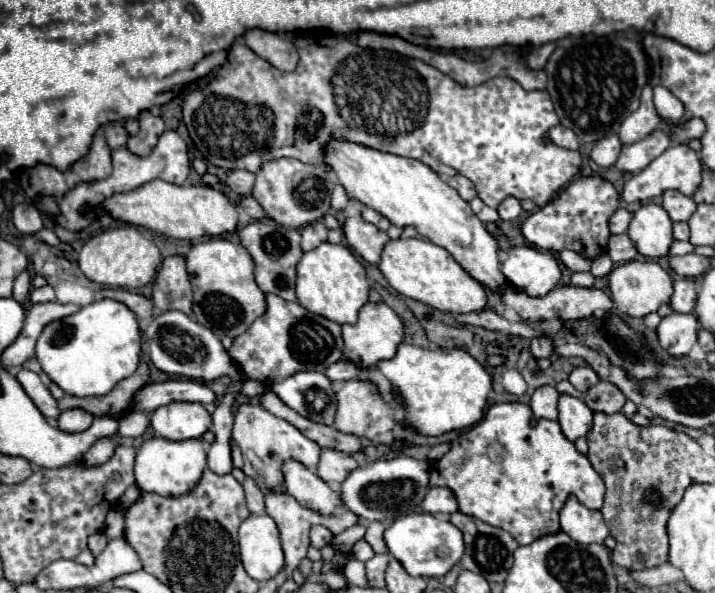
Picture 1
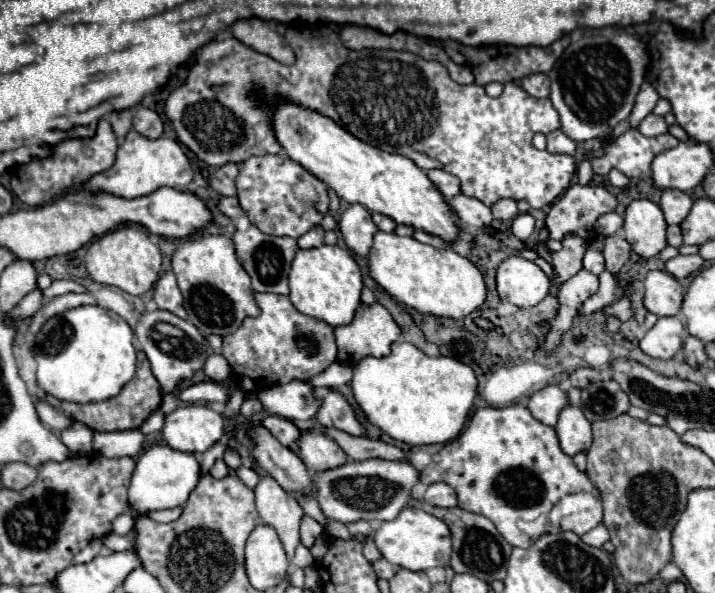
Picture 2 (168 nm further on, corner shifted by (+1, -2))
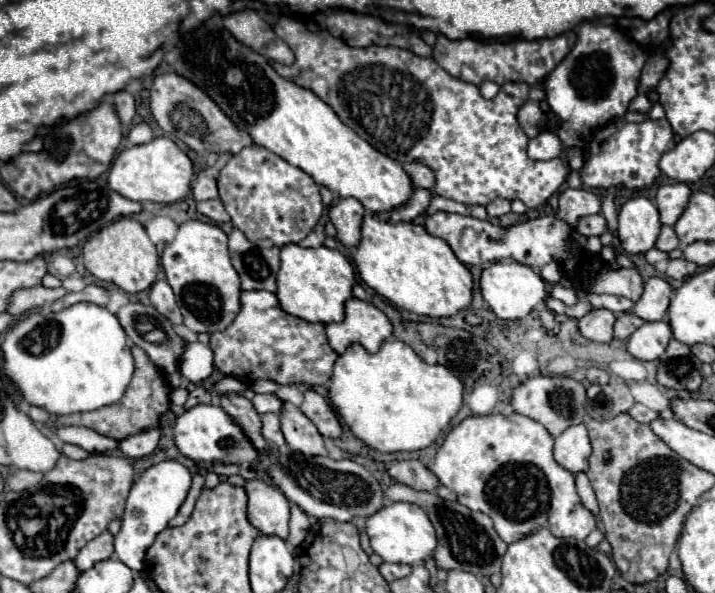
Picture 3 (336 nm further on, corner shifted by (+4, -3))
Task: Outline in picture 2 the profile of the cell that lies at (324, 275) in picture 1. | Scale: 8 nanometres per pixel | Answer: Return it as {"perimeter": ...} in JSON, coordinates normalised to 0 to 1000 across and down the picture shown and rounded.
{"perimeter":[[[450,413],[445,420],[431,420],[431,423],[417,420],[408,440],[408,457],[406,457],[408,514],[417,524],[450,538],[464,551],[487,548],[495,538],[495,528],[503,518],[506,484],[509,477],[501,444],[495,440],[487,420],[476,420],[473,413]]]}

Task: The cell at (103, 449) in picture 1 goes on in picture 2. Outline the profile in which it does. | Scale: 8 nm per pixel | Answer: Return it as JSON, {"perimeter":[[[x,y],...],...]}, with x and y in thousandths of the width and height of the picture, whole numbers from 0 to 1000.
{"perimeter":[[[193,723],[185,727],[134,727],[131,761],[143,771],[187,771],[199,761],[201,734]]]}

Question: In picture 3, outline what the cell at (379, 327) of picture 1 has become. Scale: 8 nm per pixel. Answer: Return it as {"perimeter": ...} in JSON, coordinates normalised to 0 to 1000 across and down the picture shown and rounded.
{"perimeter":[[[491,503],[483,509],[483,540],[455,550],[460,583],[477,597],[488,580],[505,580],[516,594],[550,567],[547,543],[541,533],[516,509]]]}

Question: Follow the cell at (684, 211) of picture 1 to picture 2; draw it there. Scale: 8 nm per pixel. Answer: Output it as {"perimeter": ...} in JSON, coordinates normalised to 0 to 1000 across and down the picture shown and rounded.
{"perimeter":[[[929,319],[926,336],[923,336],[923,349],[929,356],[934,379],[951,379],[968,349],[968,336],[957,322]]]}

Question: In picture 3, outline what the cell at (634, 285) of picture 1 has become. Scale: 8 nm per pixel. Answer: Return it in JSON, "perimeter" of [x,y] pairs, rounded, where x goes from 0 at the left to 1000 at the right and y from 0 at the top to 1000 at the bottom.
{"perimeter":[[[835,519],[810,540],[810,560],[821,573],[843,580],[857,573],[857,546],[860,546],[860,530],[852,523]]]}

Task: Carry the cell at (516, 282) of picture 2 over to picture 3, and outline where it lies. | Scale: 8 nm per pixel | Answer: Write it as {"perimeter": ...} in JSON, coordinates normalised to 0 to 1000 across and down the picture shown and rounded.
{"perimeter":[[[692,442],[673,462],[673,496],[684,519],[701,540],[723,540],[734,536],[754,509],[765,503],[765,482],[759,469],[740,449],[723,442]]]}

